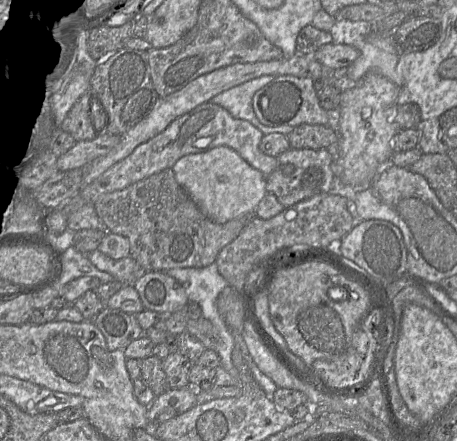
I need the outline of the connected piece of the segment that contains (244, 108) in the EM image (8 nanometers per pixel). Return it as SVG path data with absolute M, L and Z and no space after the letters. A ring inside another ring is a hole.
M272 75L254 78L214 96L210 102L225 108L234 118L250 122L264 135L280 133L287 136L293 131L293 127L287 125L269 127L262 124L252 105L254 94L271 83L274 78Z

